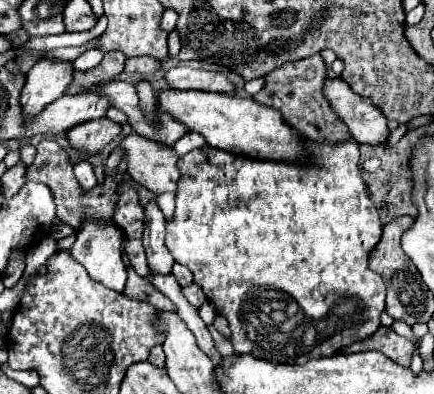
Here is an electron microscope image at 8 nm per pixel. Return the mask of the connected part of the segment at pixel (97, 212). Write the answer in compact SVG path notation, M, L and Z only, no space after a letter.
M40 141L40 145L36 147L38 153L36 155L58 155L60 163L42 163L42 159L38 157L32 167L28 167L26 171L26 179L28 181L40 181L46 183L54 195L56 201L56 215L60 221L72 225L74 229L80 227L82 217L94 217L94 219L112 219L112 211L114 211L114 203L118 201L118 193L116 193L116 181L112 177L106 177L104 185L96 185L90 193L80 191L78 181L74 179L74 171L70 161L66 159L66 153L62 151L62 147L56 141Z

